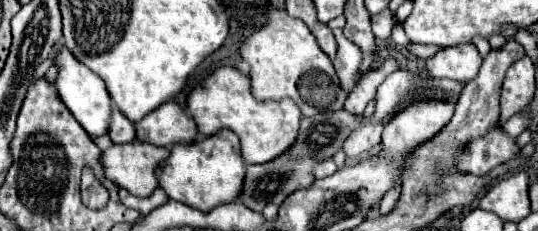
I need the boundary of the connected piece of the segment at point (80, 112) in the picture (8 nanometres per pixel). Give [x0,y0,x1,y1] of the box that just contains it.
[56,48,114,138]

